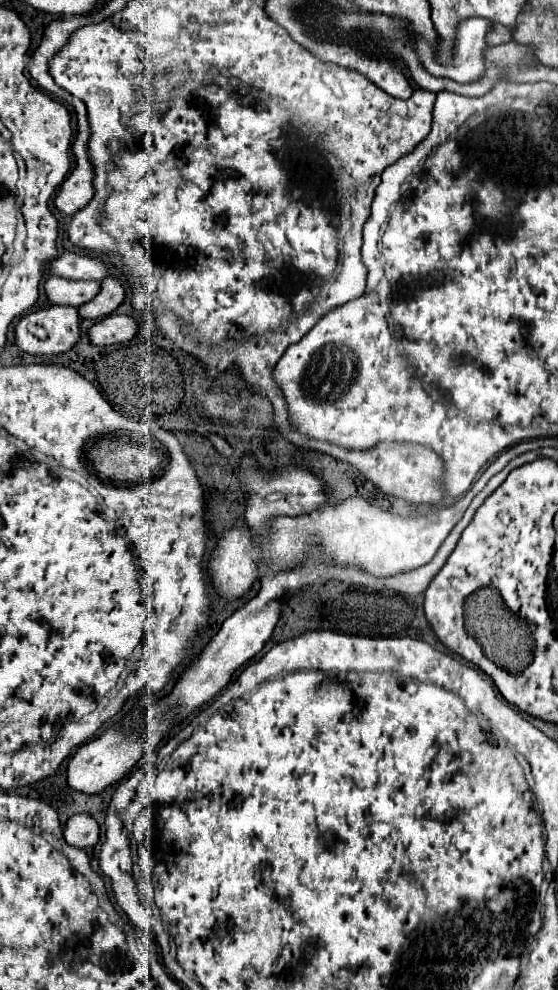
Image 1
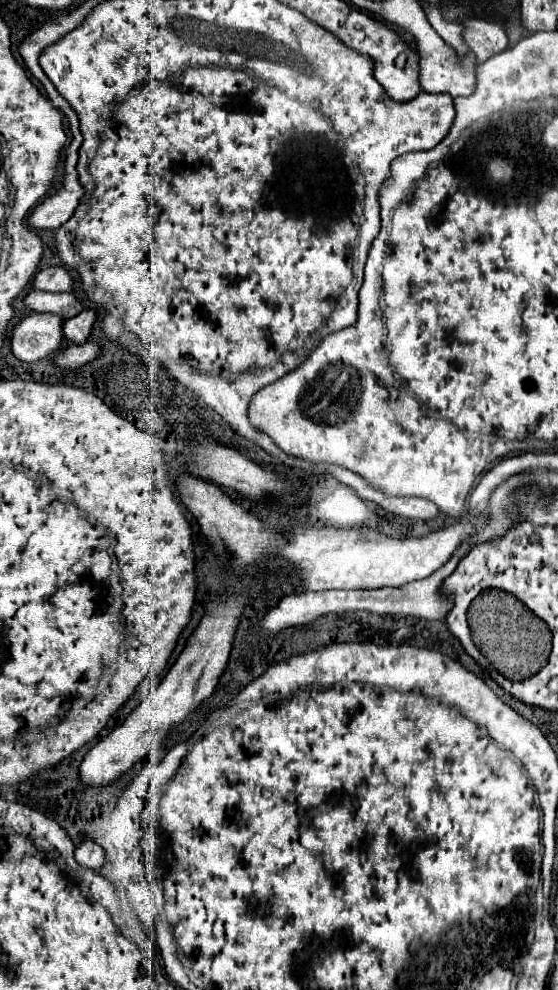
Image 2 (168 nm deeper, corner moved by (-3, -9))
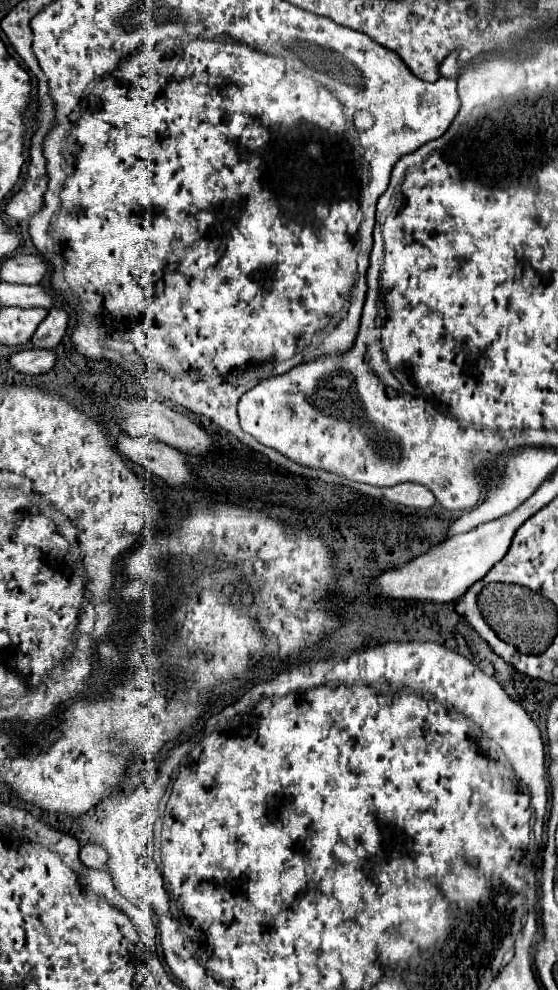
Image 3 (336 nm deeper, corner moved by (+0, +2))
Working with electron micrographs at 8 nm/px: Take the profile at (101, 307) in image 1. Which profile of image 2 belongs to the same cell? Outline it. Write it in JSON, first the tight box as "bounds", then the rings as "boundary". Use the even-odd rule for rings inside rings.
{"bounds":[63,309,97,343],"boundary":[[[85,309],[81,311],[77,317],[71,317],[63,323],[63,333],[65,339],[73,341],[73,343],[85,343],[89,339],[89,333],[95,325],[97,319],[97,311],[95,309]]]}

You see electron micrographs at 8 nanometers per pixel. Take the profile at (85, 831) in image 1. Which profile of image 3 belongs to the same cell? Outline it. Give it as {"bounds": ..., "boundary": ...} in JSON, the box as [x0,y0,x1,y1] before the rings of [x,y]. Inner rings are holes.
{"bounds":[80,846,108,870],"boundary":[[[82,846],[80,848],[80,860],[84,866],[88,868],[94,868],[94,870],[106,870],[106,862],[108,862],[108,856],[106,856],[106,850],[100,848],[100,846]]]}

